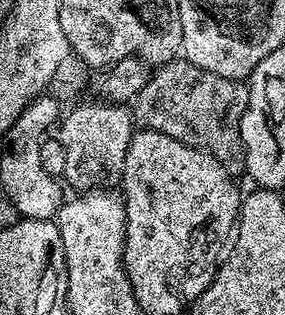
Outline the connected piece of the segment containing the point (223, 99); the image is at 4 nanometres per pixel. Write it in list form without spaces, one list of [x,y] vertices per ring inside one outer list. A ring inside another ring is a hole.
[[[176,57],[170,63],[162,64],[152,74],[151,80],[137,93],[133,100],[133,119],[140,128],[157,133],[165,133],[165,137],[173,137],[173,141],[181,141],[190,147],[208,151],[230,173],[238,177],[247,169],[247,151],[241,141],[241,121],[245,117],[245,109],[249,105],[248,84],[229,77],[217,77],[217,73],[209,73],[209,69],[201,69],[188,59]]]

